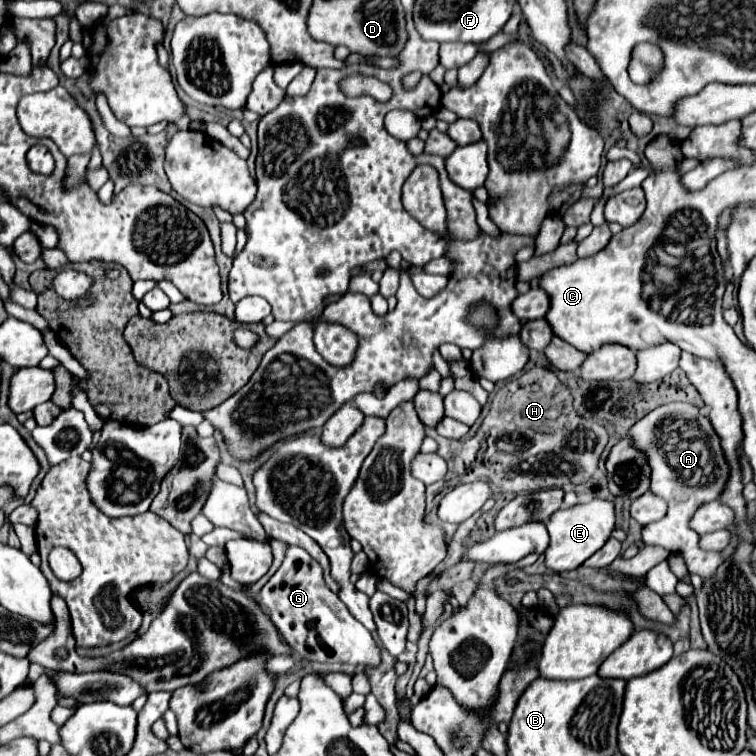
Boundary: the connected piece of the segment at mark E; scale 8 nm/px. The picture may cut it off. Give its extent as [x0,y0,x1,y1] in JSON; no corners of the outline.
[545,499,615,573]

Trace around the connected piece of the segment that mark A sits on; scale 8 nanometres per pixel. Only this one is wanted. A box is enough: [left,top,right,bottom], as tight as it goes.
[627,401,729,579]

